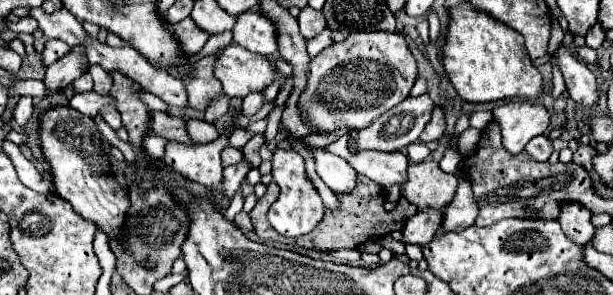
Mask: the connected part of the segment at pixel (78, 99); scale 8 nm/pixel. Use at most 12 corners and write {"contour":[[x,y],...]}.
{"contour":[[96,91],[74,93],[70,107],[95,117],[104,105],[116,107],[114,97]]}

